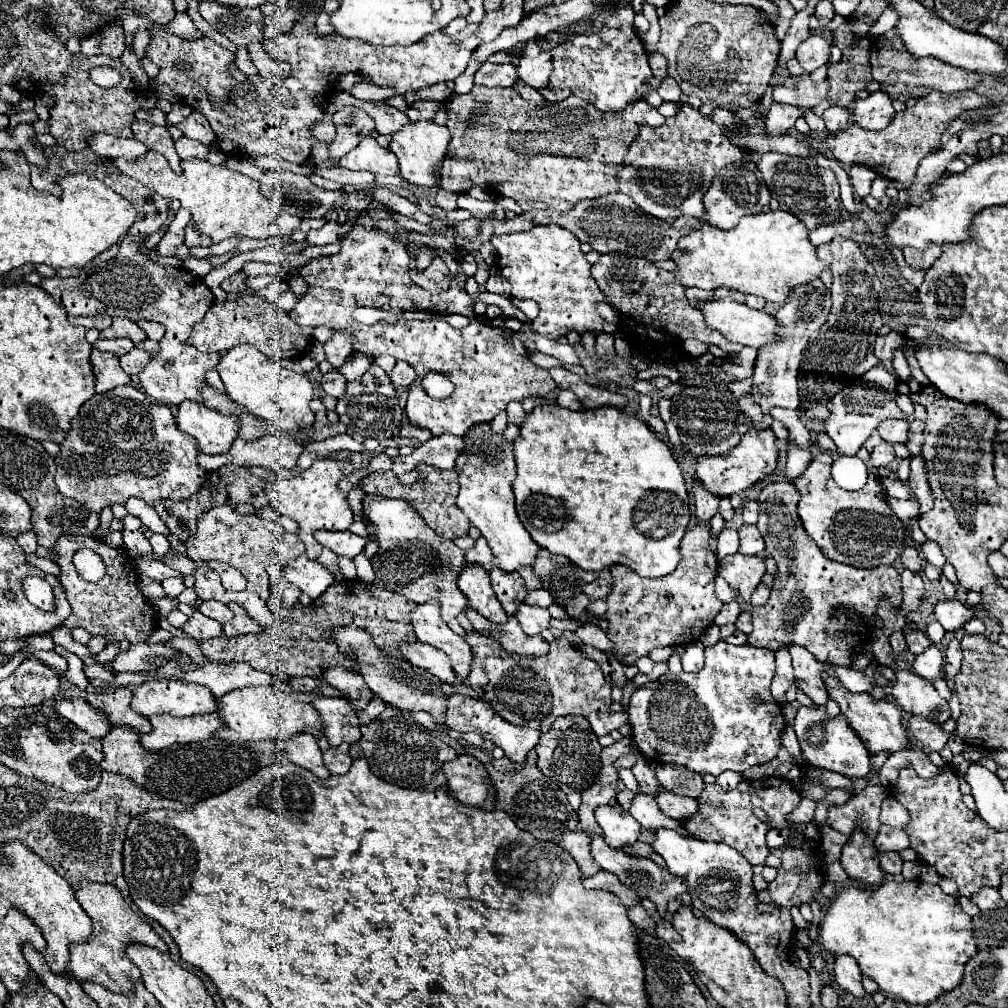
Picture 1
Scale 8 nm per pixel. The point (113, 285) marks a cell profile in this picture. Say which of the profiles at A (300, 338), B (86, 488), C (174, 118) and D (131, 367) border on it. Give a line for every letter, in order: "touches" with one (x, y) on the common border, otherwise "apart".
A: touches (191, 332)
B: touches (154, 399)
C: apart
D: touches (145, 366)

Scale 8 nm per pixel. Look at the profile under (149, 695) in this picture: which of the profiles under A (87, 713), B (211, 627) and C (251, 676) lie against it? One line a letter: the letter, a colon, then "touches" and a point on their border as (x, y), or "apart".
A: apart
B: apart
C: touches (198, 684)

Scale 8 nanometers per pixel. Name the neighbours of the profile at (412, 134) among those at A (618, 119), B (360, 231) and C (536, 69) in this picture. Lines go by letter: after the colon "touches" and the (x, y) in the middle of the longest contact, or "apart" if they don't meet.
A: touches (446, 155)
B: apart
C: apart

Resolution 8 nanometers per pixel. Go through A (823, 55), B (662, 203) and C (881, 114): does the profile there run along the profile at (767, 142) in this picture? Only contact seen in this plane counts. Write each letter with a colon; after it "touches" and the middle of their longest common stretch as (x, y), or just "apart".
A: apart
B: touches (735, 143)
C: touches (873, 129)

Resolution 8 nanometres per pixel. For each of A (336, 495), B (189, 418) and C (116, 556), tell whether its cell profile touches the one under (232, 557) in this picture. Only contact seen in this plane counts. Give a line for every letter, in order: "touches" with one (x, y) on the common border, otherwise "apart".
A: touches (301, 541)
B: apart
C: apart

